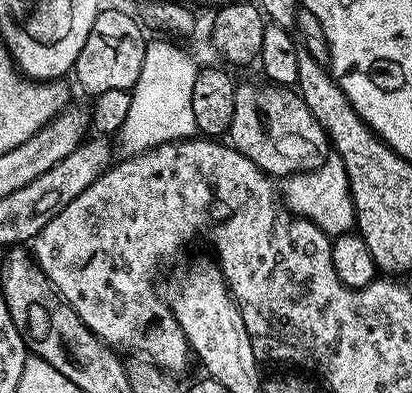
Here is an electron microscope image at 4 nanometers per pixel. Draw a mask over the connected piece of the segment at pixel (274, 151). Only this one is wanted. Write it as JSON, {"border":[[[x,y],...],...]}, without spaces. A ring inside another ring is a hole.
{"border":[[[273,84],[261,85],[235,85],[236,108],[232,112],[232,124],[228,131],[229,141],[234,149],[240,151],[244,156],[248,156],[248,160],[255,162],[261,170],[265,170],[271,176],[301,174],[321,166],[328,158],[328,139],[325,130],[316,120],[316,116],[312,116],[312,112],[304,104],[301,94],[293,89]]]}

